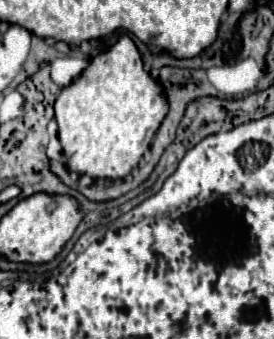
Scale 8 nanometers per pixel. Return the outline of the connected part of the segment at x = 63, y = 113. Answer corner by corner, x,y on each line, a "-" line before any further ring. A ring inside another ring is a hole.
122,35
116,45
96,55
84,69
84,73
60,91
54,109
58,123
58,139
62,145
62,155
66,159
68,171
88,175
100,181
118,181
132,173
132,169
142,159
144,151
150,147
154,133
158,131
162,119
166,117
168,103
160,83
144,71
142,57
134,41
128,35

